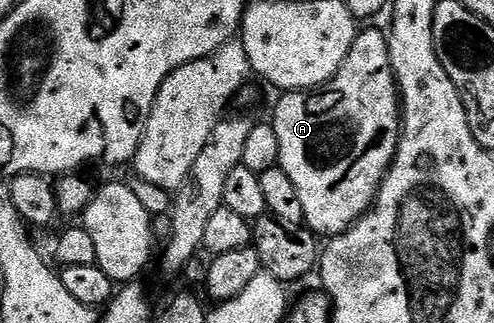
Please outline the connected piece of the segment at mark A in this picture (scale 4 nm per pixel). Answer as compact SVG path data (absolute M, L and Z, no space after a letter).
M361 30L340 71L329 83L310 91L290 91L279 97L276 112L270 116L274 133L278 133L278 166L294 181L294 189L298 189L308 230L320 237L341 235L372 206L400 140L400 92L388 60L385 32Z

